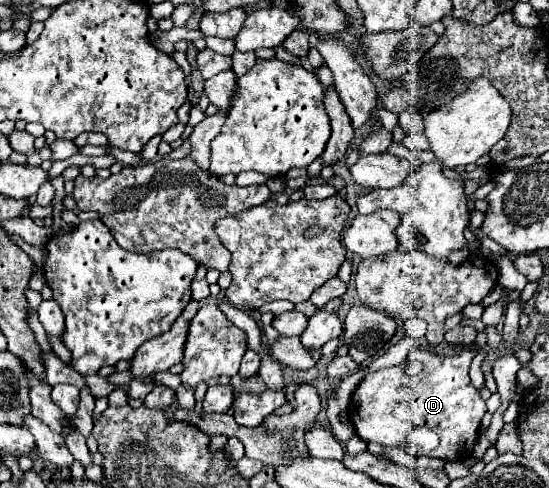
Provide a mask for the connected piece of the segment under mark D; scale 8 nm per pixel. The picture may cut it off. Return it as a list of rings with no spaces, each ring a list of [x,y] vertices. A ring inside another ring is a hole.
[[[415,348],[399,366],[367,374],[349,402],[349,418],[357,436],[365,442],[400,448],[416,457],[435,456],[447,462],[467,460],[473,454],[481,418],[487,412],[485,400],[471,386],[469,378],[469,366],[475,354],[477,350],[469,348],[455,354]],[[428,444],[439,446],[431,451]]]

